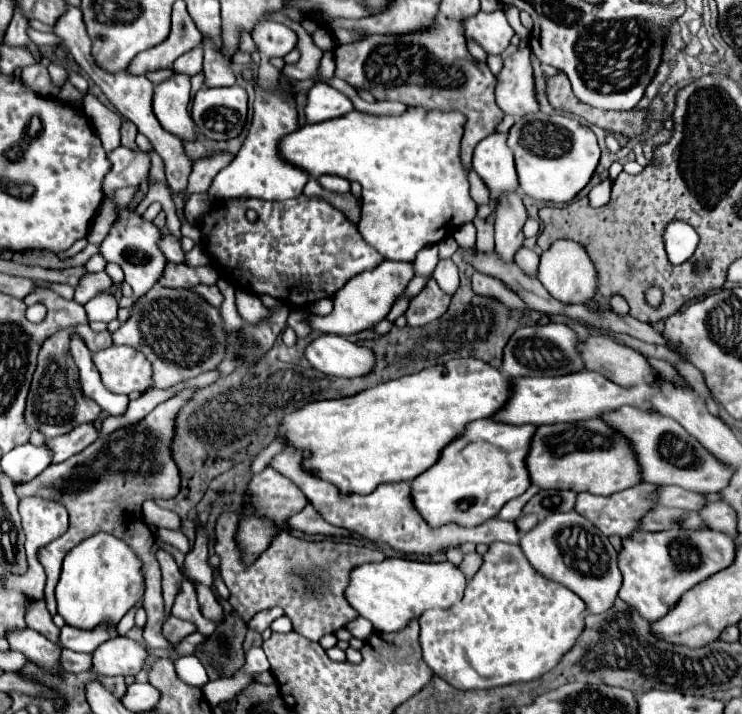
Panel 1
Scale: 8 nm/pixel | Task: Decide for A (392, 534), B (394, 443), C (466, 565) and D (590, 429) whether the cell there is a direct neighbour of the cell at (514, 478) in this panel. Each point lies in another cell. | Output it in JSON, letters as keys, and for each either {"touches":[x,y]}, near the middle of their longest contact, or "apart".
{"A":{"touches":[443,524]},"B":{"touches":[450,443]},"C":"apart","D":{"touches":[527,455]}}

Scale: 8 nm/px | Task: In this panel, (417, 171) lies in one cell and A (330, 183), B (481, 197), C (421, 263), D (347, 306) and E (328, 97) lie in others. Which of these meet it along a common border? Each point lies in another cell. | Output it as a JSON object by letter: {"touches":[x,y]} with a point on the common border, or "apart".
{"A":{"touches":[335,174]},"B":{"touches":[469,189]},"C":{"touches":[422,249]},"D":{"touches":[399,260]},"E":{"touches":[331,118]}}

